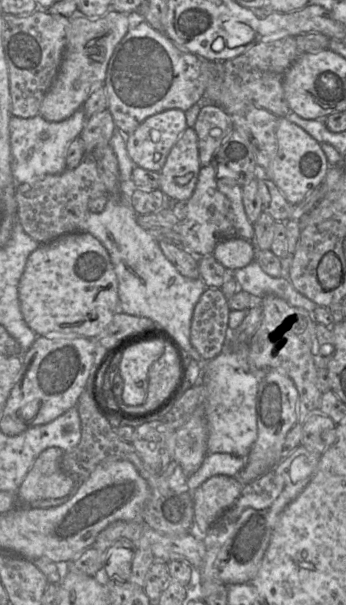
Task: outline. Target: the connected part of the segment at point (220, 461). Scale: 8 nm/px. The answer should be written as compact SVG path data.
M230 453L207 454L200 468L187 478L187 487L193 492L212 476L236 476L243 469L245 460L245 457L238 457Z

